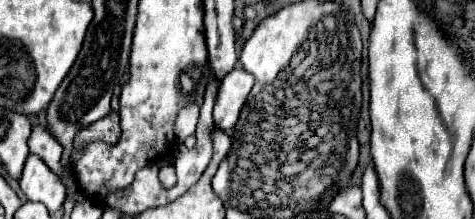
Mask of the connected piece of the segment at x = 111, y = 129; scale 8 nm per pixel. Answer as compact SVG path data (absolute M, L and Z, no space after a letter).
M109 112L105 118L97 120L95 124L89 124L87 128L83 128L77 136L73 146L83 146L85 142L91 140L103 140L107 144L115 144L115 140L119 140L121 136L121 128L119 128L119 114L117 112Z

